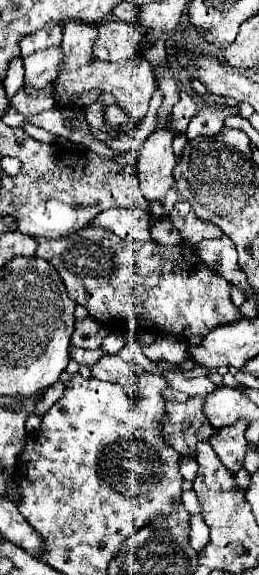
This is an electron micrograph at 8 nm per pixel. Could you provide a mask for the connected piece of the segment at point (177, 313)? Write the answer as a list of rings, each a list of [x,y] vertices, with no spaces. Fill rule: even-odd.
[[[181,200],[175,204],[171,212],[171,222],[175,222],[175,228],[179,230],[183,242],[175,246],[165,246],[157,240],[147,240],[147,242],[131,242],[131,240],[119,240],[113,232],[107,232],[105,228],[95,228],[87,226],[75,232],[75,236],[65,236],[59,240],[53,238],[35,238],[37,240],[37,256],[51,262],[53,268],[59,272],[67,294],[71,300],[77,304],[85,306],[91,314],[101,324],[117,326],[115,330],[125,330],[129,334],[133,332],[153,332],[153,334],[173,334],[173,336],[183,336],[189,338],[193,334],[207,334],[219,324],[235,322],[243,318],[239,314],[239,308],[233,306],[231,302],[231,284],[213,268],[209,268],[195,252],[195,246],[201,240],[207,238],[221,238],[223,232],[211,224],[203,222],[195,216],[193,208]]]

